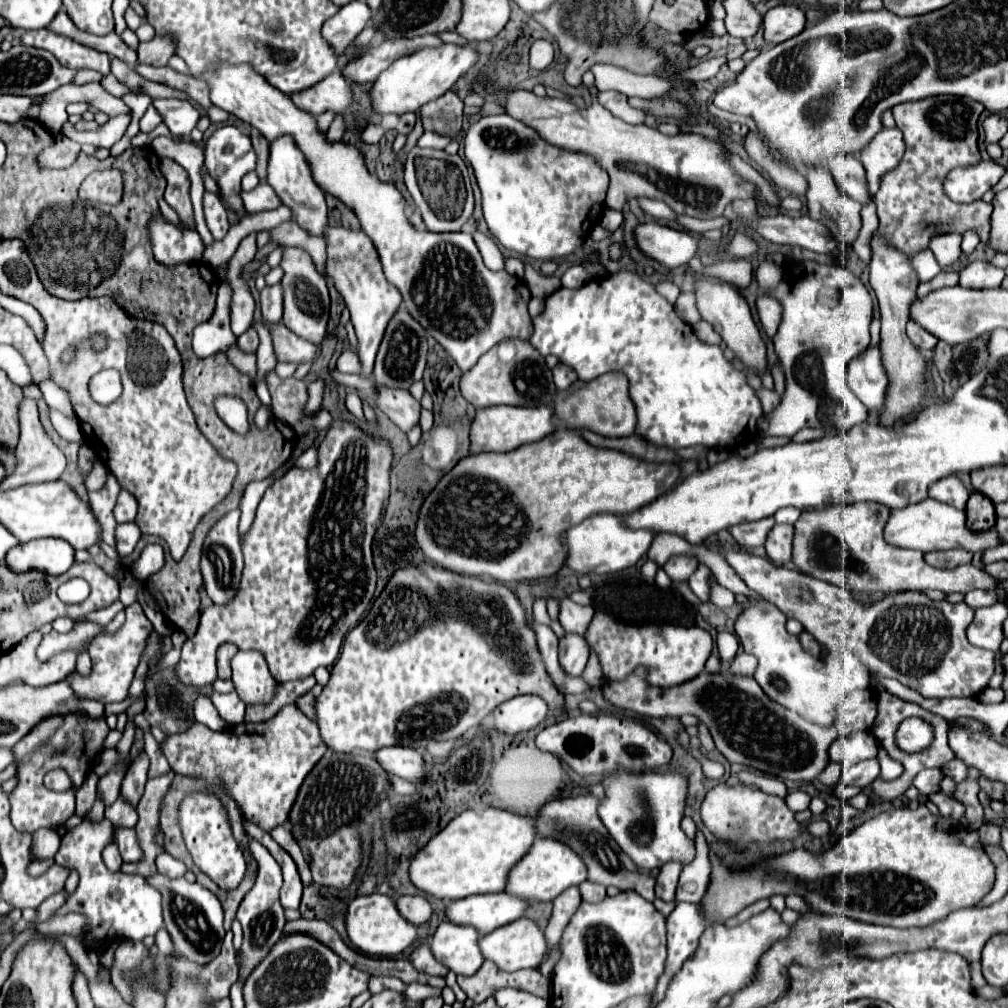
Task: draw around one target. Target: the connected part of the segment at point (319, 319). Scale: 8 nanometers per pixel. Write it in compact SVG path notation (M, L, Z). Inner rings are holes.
M284 246L280 268L284 270L282 276L282 290L284 290L284 316L282 324L286 328L296 328L296 334L304 340L310 340L312 344L320 344L326 336L326 324L328 324L328 310L330 310L330 298L328 298L328 286L326 278L316 272L314 262L310 254L302 248L290 248Z

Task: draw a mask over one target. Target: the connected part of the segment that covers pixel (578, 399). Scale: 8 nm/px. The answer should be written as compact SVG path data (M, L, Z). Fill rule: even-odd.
M608 372L590 382L578 382L554 400L554 418L562 420L570 430L590 430L600 436L634 434L636 410L628 396L628 378L620 372Z

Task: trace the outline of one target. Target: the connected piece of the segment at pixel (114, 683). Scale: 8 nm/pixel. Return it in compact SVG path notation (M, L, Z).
M140 604L128 606L126 608L126 622L116 634L104 632L92 640L92 644L90 644L92 672L88 676L80 676L78 672L72 672L72 676L66 678L68 682L72 682L72 690L76 692L76 696L80 696L84 700L98 700L102 704L122 702L128 694L130 684L132 684L136 666L140 662L140 654L142 654L142 648L146 644L150 630L152 630L152 624L146 618Z

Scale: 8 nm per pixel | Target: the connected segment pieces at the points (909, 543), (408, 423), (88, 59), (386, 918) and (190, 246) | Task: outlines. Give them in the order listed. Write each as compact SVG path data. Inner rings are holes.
M932 498L922 500L920 504L908 504L908 508L892 508L888 524L884 526L884 538L892 546L932 552L932 550L950 550L950 548L968 548L970 552L984 552L996 544L1002 544L996 530L988 532L970 532L966 528L966 514L952 508L950 504L936 502Z
M378 386L376 402L378 408L404 432L410 432L410 428L420 420L420 402L414 400L408 390Z
M28 30L22 34L22 44L26 46L34 46L34 48L42 48L52 52L60 64L64 64L66 68L78 70L78 68L92 68L100 74L108 74L110 70L110 58L94 48L82 46L78 42L74 42L72 38L54 34L50 30Z
M368 894L368 896L356 896L344 912L344 922L346 922L346 932L350 942L362 950L364 954L370 956L396 956L404 948L418 944L420 940L426 938L428 934L428 924L416 928L410 922L406 922L400 912L396 910L396 904L392 898L384 894Z
M154 218L150 224L152 248L158 262L168 266L180 262L200 262L204 254L204 242L196 230L178 230L166 218Z

